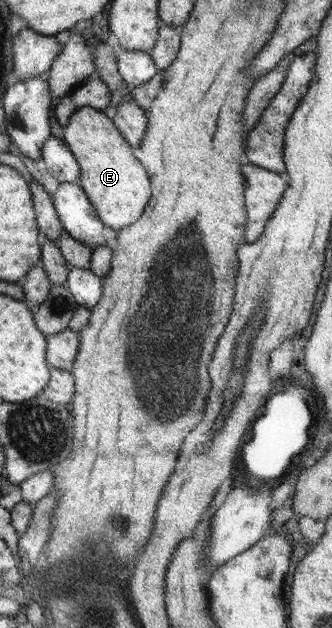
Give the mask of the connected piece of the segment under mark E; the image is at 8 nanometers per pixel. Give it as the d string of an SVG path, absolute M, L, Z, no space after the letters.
M93 107L79 108L63 128L63 140L79 162L79 184L95 207L99 219L117 231L135 223L149 203L151 182L145 166L137 161L133 147L112 119L104 111Z

